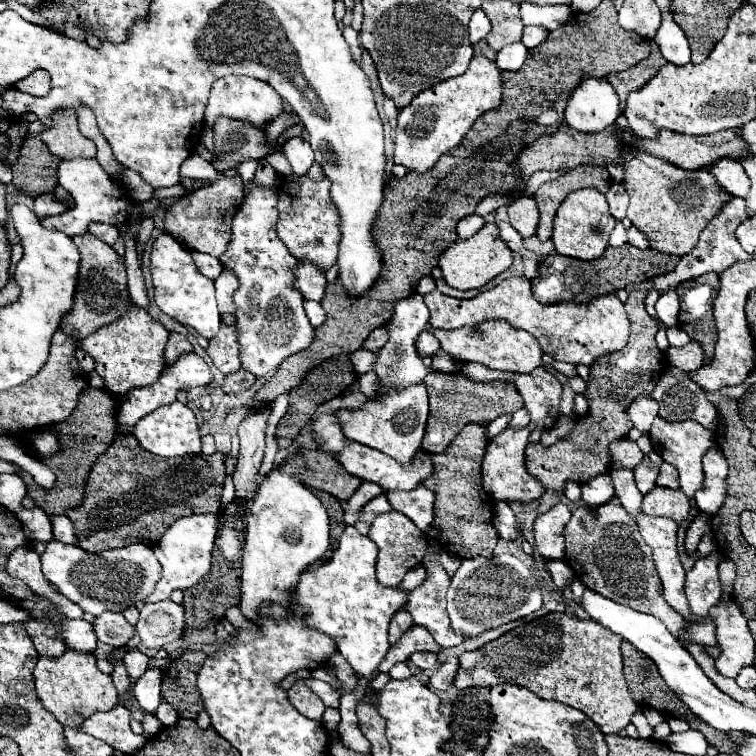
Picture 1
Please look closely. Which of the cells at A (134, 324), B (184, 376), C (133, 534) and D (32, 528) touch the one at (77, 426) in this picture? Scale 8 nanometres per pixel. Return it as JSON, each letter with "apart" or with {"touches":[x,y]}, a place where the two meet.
{"A":{"touches":[112,398]},"B":{"touches":[116,421]},"C":{"touches":[88,476]},"D":{"touches":[41,508]}}

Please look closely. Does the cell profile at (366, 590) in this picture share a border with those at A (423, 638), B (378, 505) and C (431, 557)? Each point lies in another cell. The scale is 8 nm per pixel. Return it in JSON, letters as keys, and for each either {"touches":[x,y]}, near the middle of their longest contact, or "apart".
{"A":{"touches":[382,660]},"B":{"touches":[358,531]},"C":{"touches":[406,599]}}

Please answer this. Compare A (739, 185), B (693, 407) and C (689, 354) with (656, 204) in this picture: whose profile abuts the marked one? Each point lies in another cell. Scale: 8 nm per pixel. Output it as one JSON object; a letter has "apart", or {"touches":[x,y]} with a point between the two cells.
{"A":{"touches":[717,179]},"B":"apart","C":"apart"}

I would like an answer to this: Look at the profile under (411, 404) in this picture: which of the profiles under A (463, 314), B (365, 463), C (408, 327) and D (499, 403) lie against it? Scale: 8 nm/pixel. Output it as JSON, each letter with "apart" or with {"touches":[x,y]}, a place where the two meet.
{"A":"apart","B":{"touches":[385,453]},"C":{"touches":[398,389]},"D":{"touches":[427,415]}}

